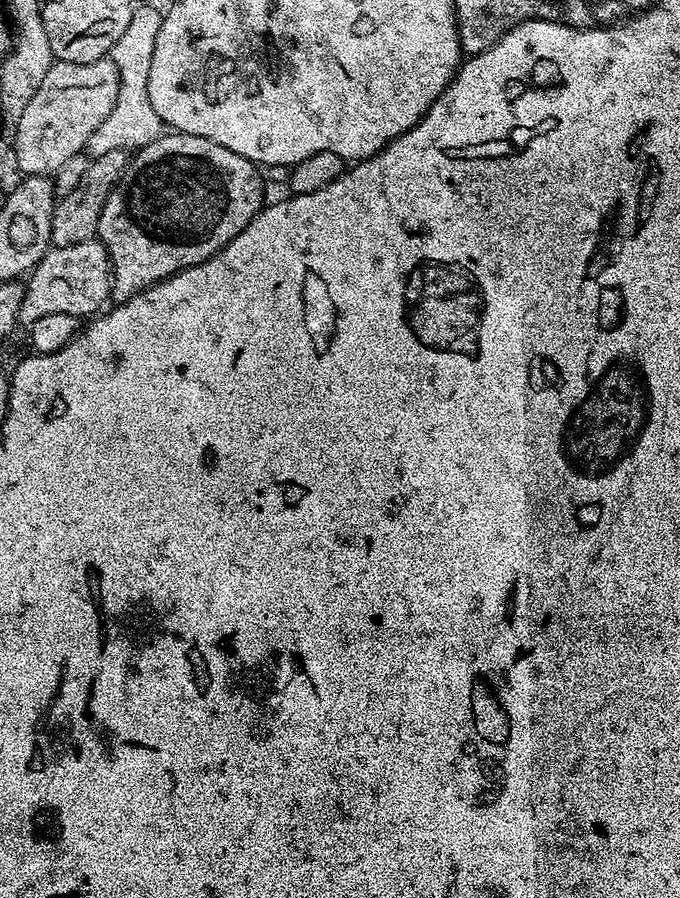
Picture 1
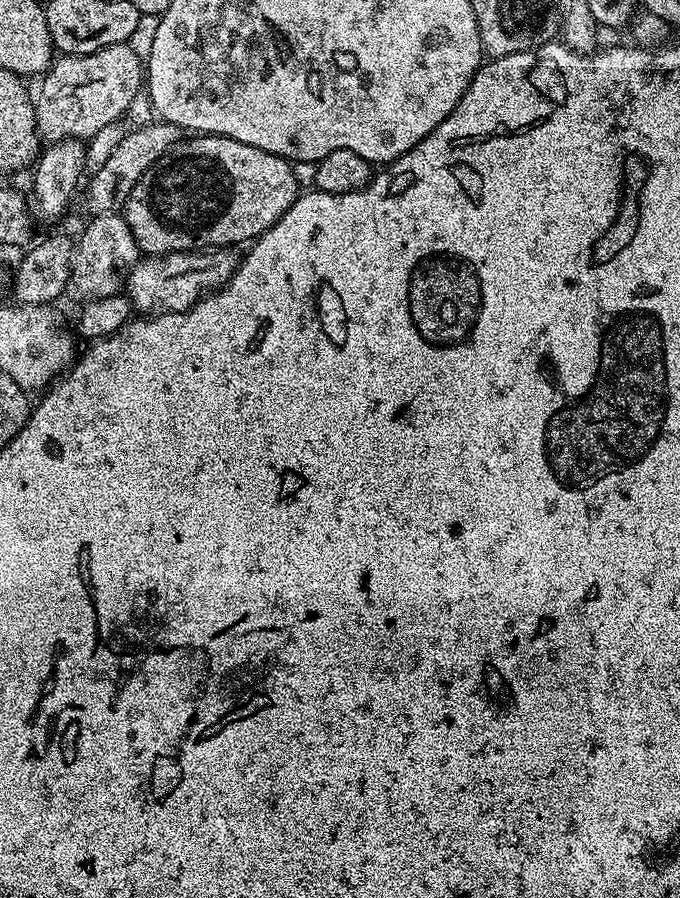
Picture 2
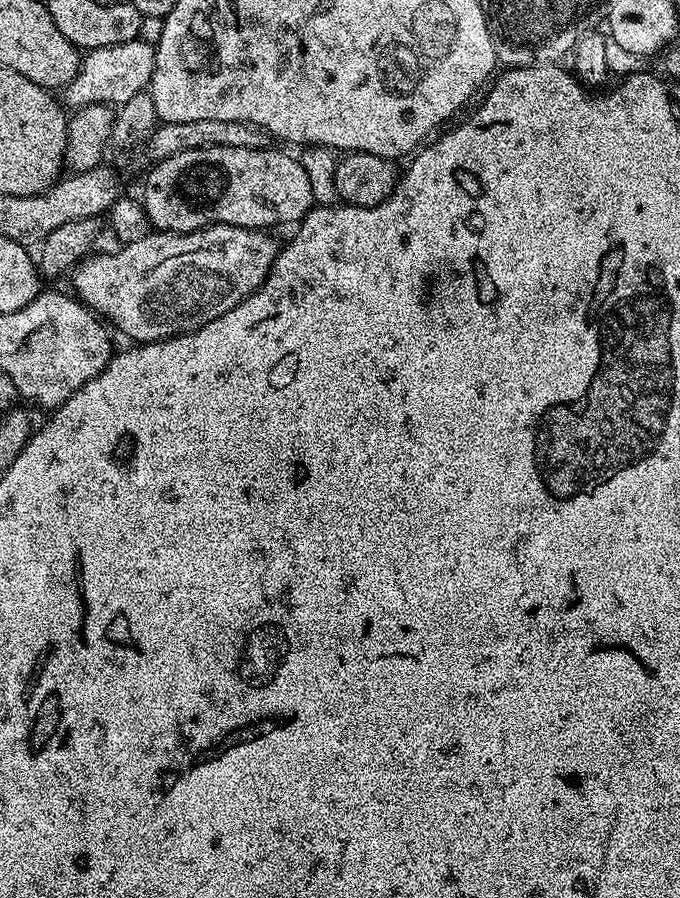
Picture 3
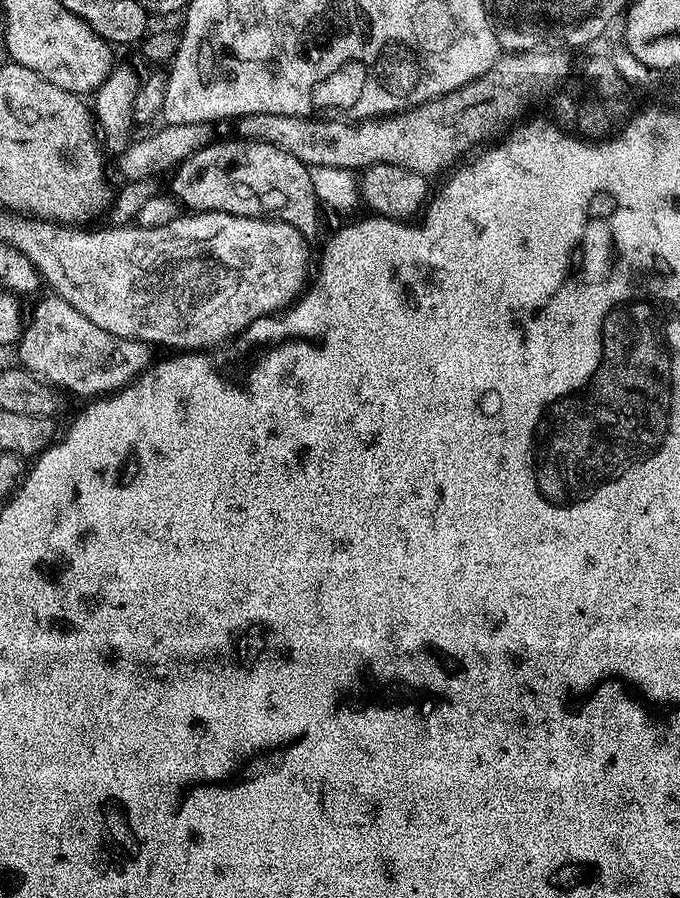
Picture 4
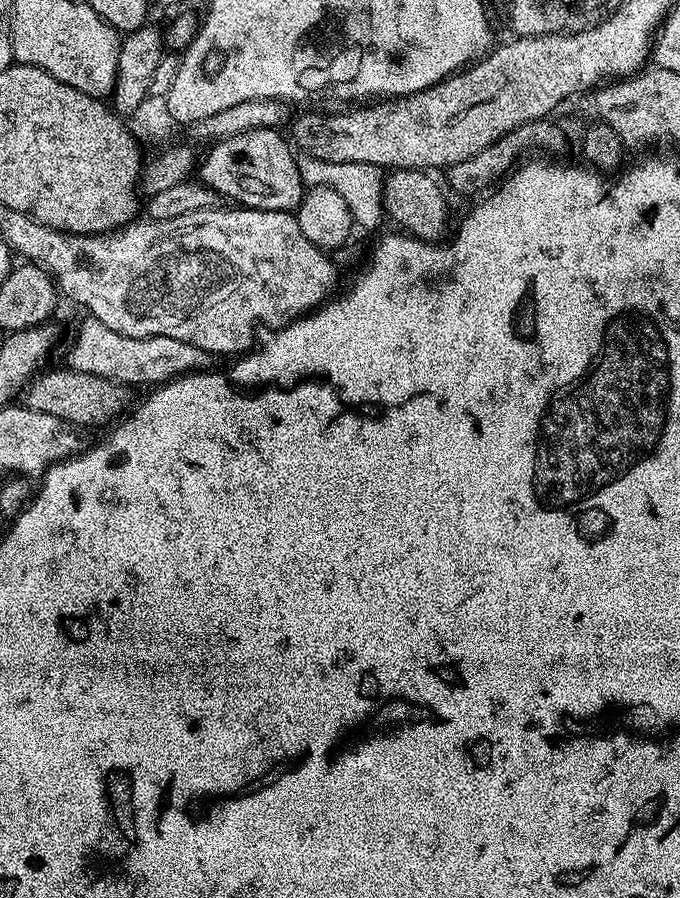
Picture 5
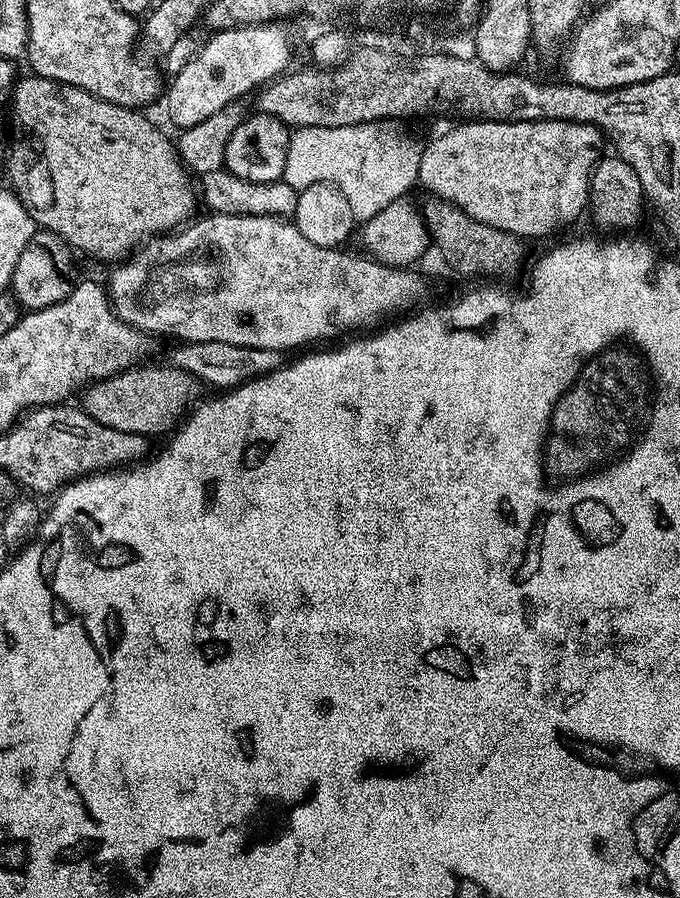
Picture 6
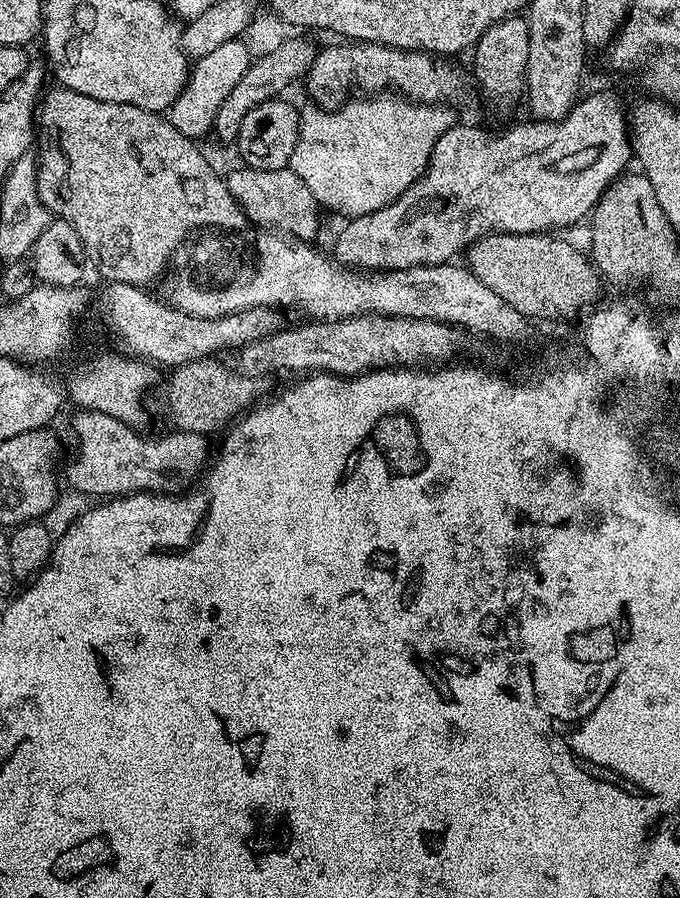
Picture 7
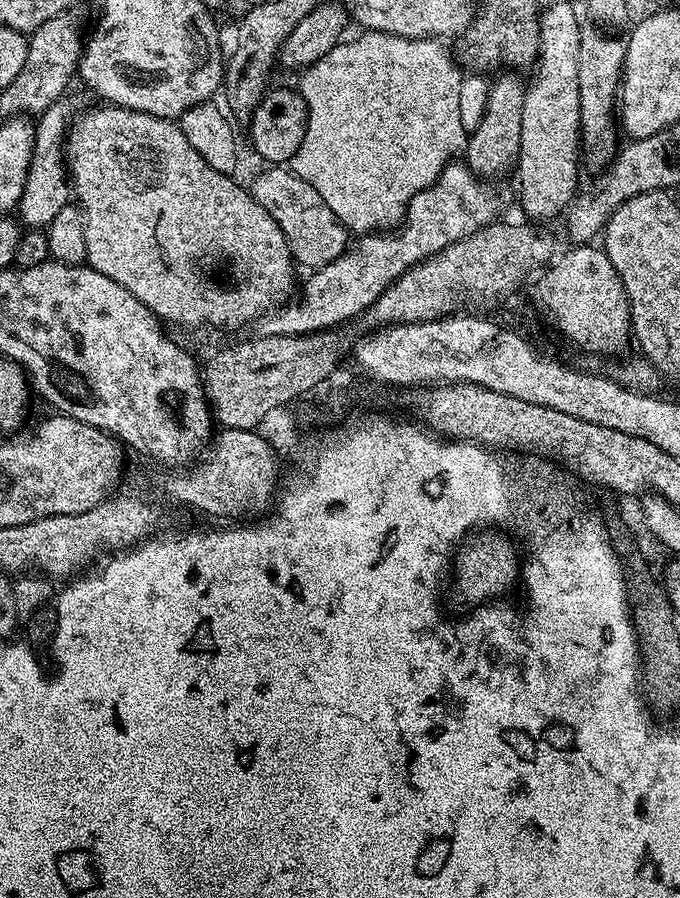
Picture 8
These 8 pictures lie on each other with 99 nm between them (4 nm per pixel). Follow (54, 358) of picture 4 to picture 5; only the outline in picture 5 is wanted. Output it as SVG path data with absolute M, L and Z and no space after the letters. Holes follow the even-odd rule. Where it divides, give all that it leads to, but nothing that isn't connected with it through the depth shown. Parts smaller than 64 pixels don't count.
M84 318L76 337L72 340L67 367L74 372L112 380L116 384L159 386L180 376L190 376L194 372L211 369L212 360L214 360L213 353L202 350L190 342L178 342L178 338L161 336L130 338L126 334L110 330L110 326L102 326L102 322Z

